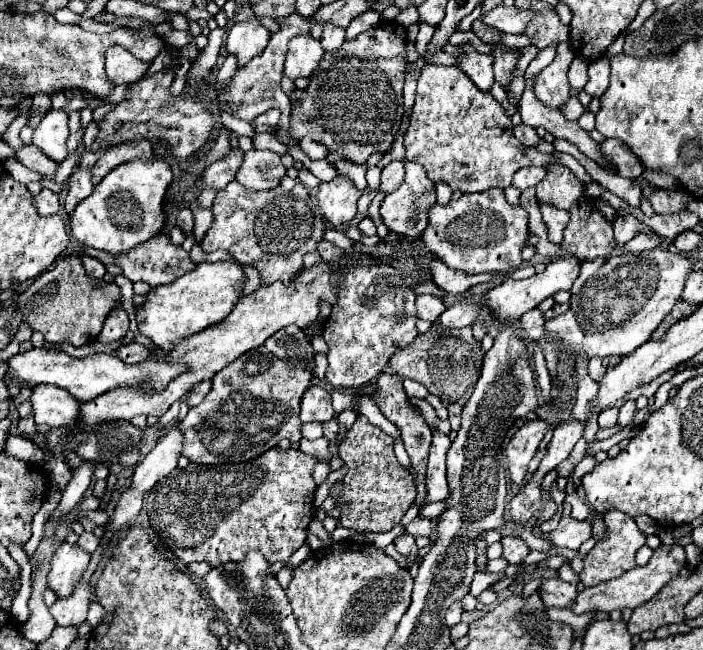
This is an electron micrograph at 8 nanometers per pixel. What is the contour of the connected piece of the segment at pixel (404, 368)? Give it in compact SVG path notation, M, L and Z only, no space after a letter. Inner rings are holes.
M435 320L429 332L419 334L407 348L401 348L399 352L393 354L393 358L389 360L389 368L391 372L403 378L421 382L429 390L429 394L439 396L449 412L451 430L457 432L461 422L461 410L469 402L471 392L479 380L481 356L483 356L481 342L473 338L469 326L463 330L447 332L447 330L439 330L439 320ZM433 350L435 350L435 360L433 360Z

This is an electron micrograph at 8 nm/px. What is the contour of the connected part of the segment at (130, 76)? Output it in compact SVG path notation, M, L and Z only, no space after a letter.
M113 46L107 50L107 80L111 80L113 86L119 84L133 84L137 80L141 80L147 70L149 70L149 62L137 60L129 50L125 50L123 46Z

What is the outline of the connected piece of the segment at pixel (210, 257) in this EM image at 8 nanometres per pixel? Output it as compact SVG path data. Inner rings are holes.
M195 243L190 252L191 259L196 263L202 262L217 262L217 261L227 261L227 260L235 260L229 252L225 250L218 250L212 253L205 253L200 243Z

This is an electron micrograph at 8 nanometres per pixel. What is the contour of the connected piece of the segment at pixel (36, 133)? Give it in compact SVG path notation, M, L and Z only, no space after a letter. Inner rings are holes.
M51 110L33 130L33 144L41 148L53 162L61 162L67 156L65 148L67 136L69 136L67 114L63 110Z

